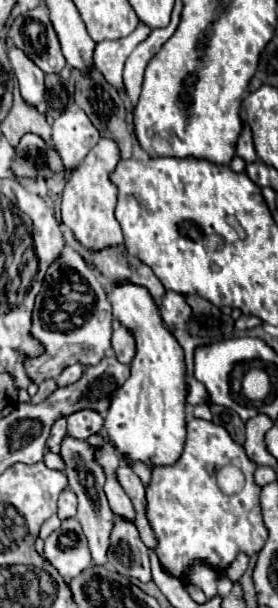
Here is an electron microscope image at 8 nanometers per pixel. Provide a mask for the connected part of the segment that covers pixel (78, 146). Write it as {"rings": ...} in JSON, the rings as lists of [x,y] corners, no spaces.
{"rings":[[[71,108],[55,120],[51,138],[59,156],[63,158],[63,164],[69,168],[69,176],[73,168],[77,168],[87,156],[87,152],[99,142],[99,132],[81,108]]]}

